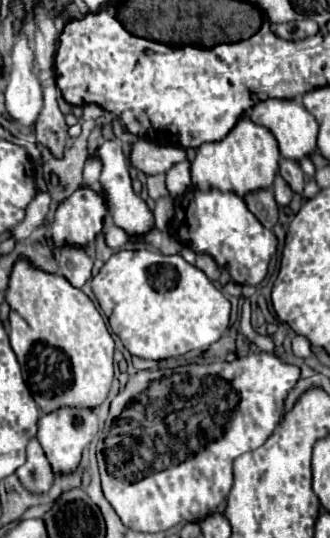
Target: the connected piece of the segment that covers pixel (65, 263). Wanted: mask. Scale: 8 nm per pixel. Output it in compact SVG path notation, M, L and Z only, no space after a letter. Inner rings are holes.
M72 247L60 249L58 265L60 265L62 277L66 277L72 287L80 289L88 279L92 279L92 273L90 273L92 261L84 253L84 249L72 249Z

